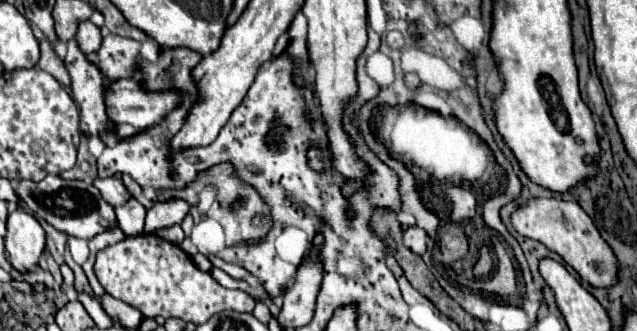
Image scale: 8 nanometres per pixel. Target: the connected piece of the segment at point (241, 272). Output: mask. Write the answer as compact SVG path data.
M210 255L207 257L214 267L220 268L221 270L223 270L224 272L226 272L228 275L230 275L235 279L241 280L245 275L249 273L244 268L239 267L235 264L227 263L216 256Z

